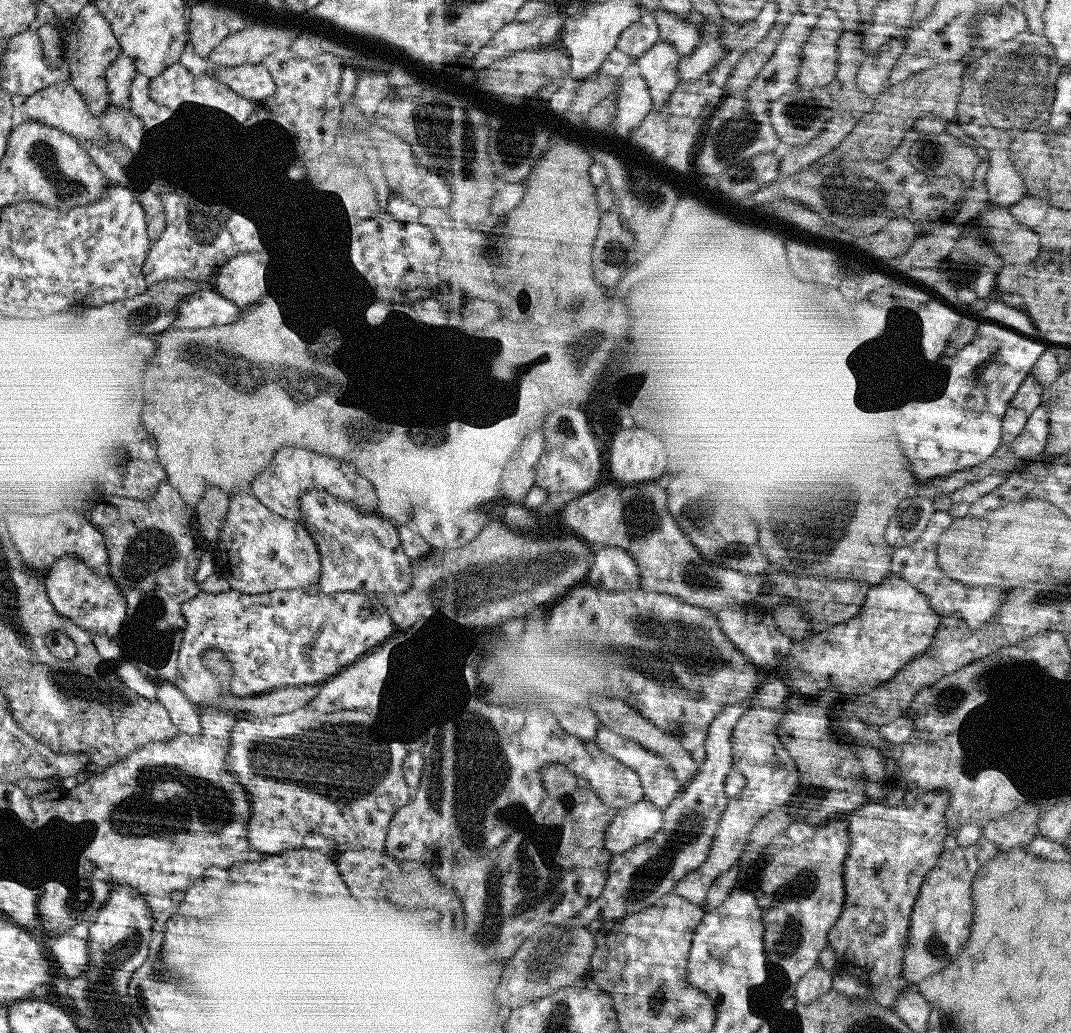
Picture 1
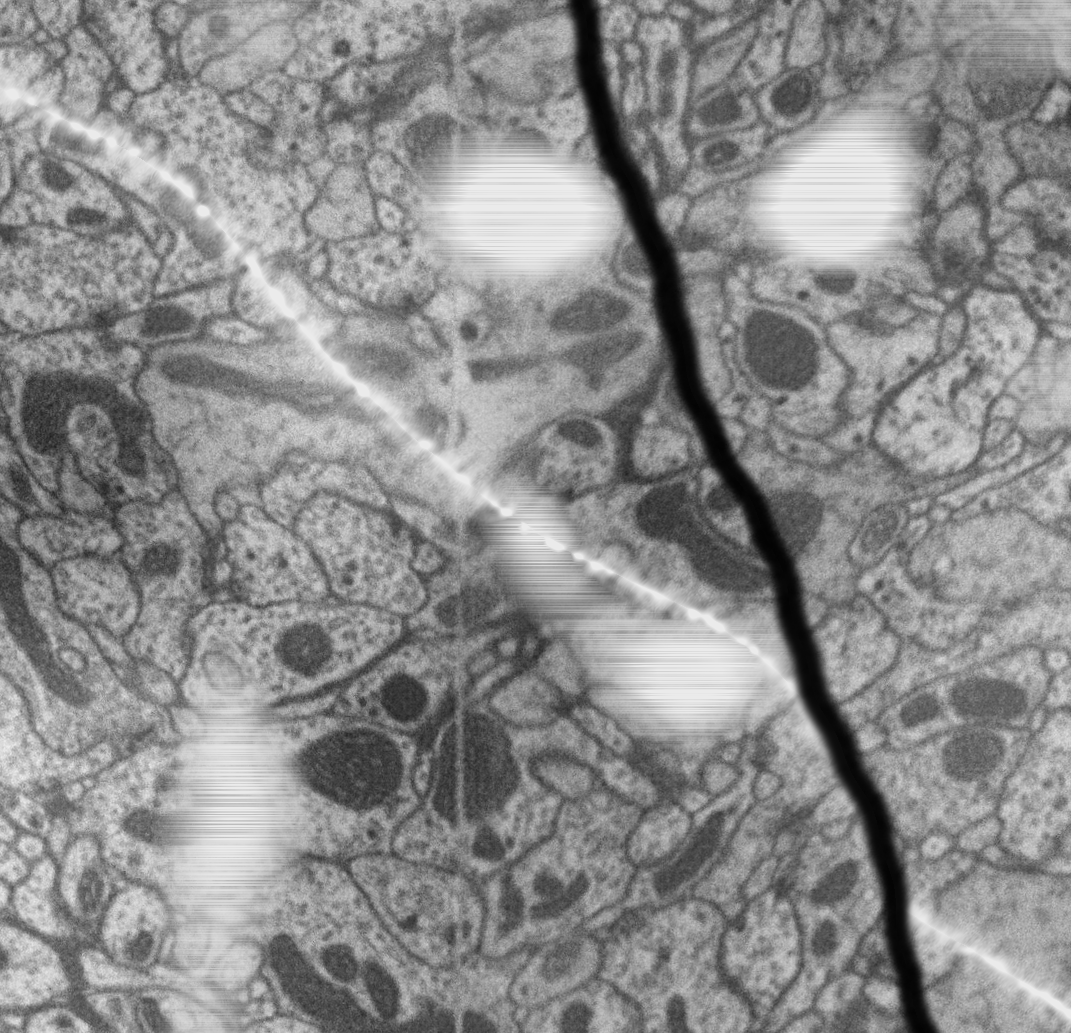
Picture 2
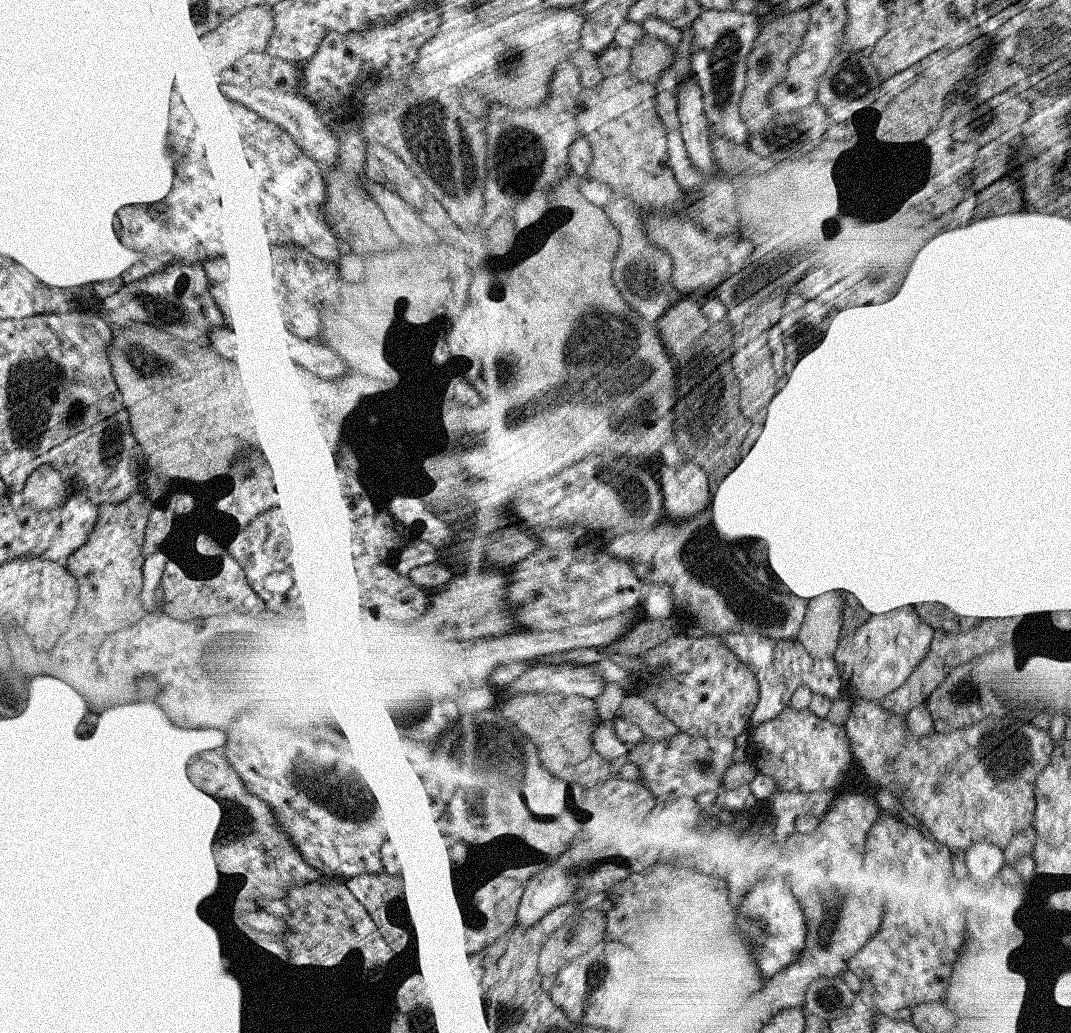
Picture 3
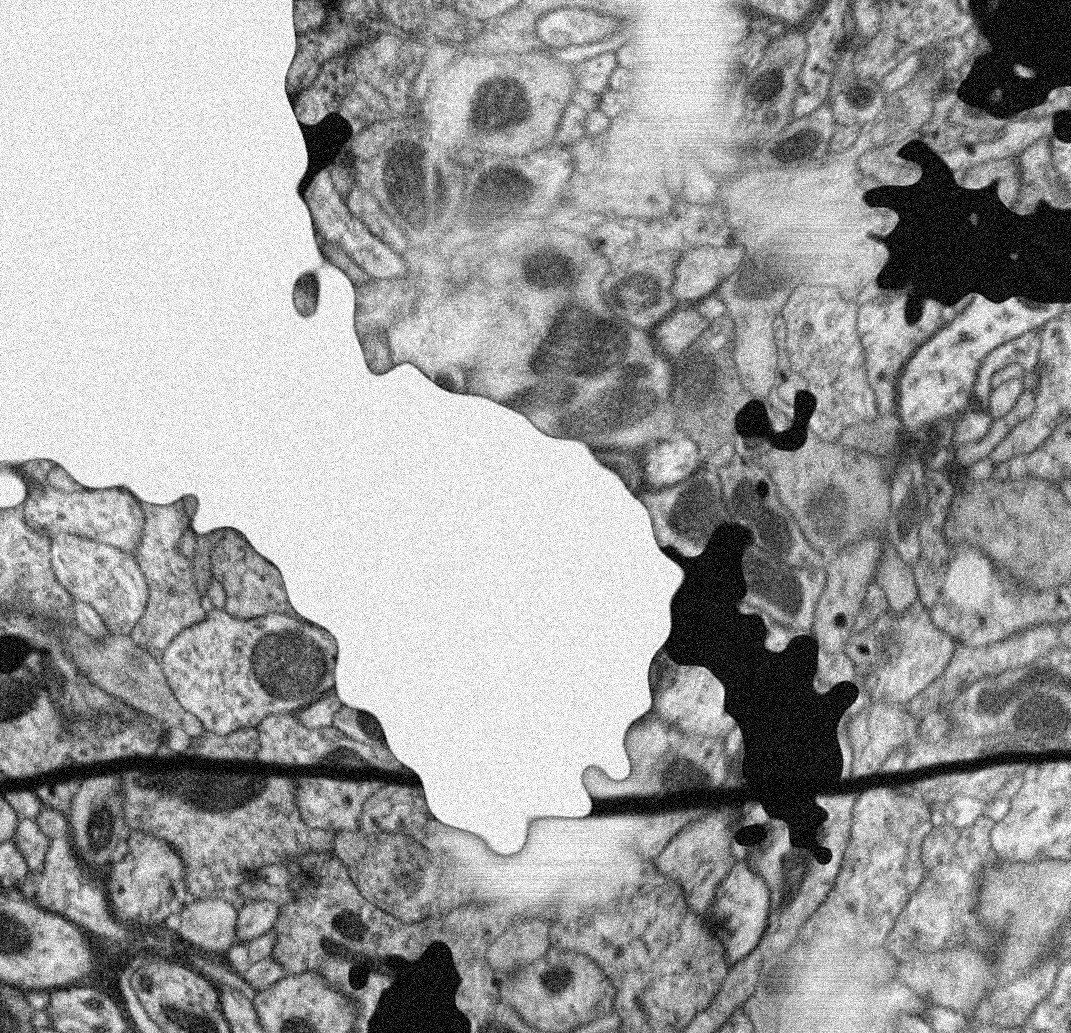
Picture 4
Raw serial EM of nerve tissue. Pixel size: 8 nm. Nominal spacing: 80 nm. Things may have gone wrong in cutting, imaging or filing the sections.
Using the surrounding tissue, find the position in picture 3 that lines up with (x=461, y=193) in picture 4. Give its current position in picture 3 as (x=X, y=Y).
(x=484, y=157)

